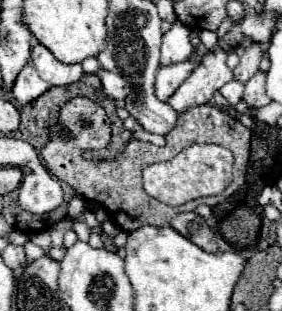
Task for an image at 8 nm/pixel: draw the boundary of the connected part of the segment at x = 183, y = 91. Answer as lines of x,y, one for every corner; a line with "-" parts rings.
224,50
202,56
200,66
168,98
168,104
176,112
184,112
186,108
210,102
212,94
234,78
232,70
226,66
226,56

